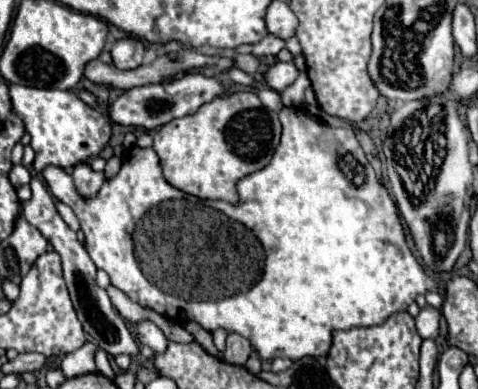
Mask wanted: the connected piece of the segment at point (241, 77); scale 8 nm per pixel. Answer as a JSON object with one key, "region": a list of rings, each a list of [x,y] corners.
{"region":[[[238,67],[230,69],[230,71],[228,71],[228,75],[230,75],[230,79],[232,79],[234,83],[244,85],[244,87],[250,87],[250,85],[254,83],[254,77],[252,77],[250,73],[246,73],[246,71],[242,71],[242,69],[238,69]]]}

